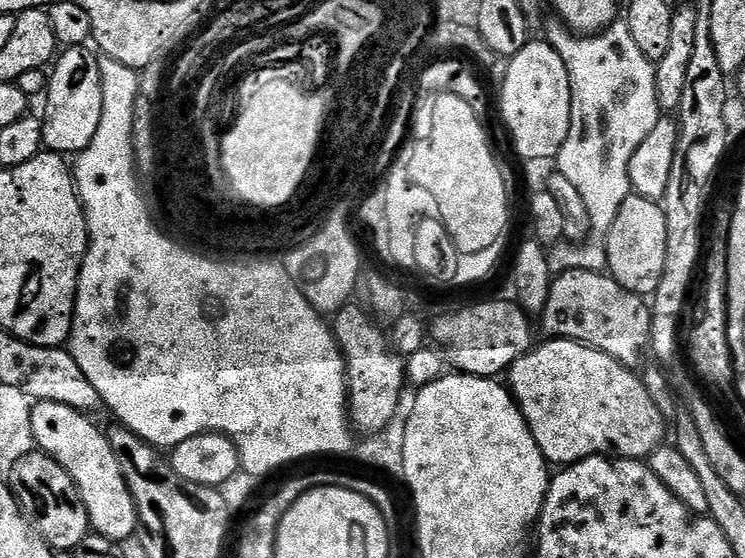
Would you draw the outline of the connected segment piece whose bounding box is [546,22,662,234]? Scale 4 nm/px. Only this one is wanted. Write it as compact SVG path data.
M617 22L611 28L599 34L577 34L567 27L559 27L550 29L546 33L546 39L554 50L558 50L558 54L562 58L562 62L566 62L566 70L570 74L572 125L562 150L556 155L555 167L558 169L559 175L564 176L566 182L570 182L570 186L574 186L574 190L578 190L578 194L582 194L582 202L586 204L586 214L590 214L592 232L606 234L610 230L610 226L614 226L614 218L618 218L618 210L622 210L622 202L626 202L626 198L632 192L632 183L628 177L630 158L634 158L634 150L638 150L638 146L642 146L642 138L646 138L646 134L650 134L650 130L654 130L654 126L662 119L660 103L656 97L656 65L646 58L646 54L642 54L642 50L638 50L638 46L634 43L634 38L630 35L627 23Z

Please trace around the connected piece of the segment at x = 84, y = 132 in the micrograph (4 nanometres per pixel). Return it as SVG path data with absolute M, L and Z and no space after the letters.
M85 45L65 49L55 61L49 73L48 86L44 91L44 112L40 117L43 122L43 142L47 151L58 152L61 155L76 156L93 141L102 116L102 84L99 55Z

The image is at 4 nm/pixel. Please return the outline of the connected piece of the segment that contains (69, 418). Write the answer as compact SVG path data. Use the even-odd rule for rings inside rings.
M41 400L33 403L30 426L34 430L36 448L45 452L50 458L54 458L54 462L58 462L58 466L62 466L66 470L66 474L70 474L70 478L74 478L82 502L88 510L89 523L94 527L95 535L105 536L107 540L121 542L137 535L142 523L137 512L135 499L131 496L131 490L127 488L122 470L118 466L118 458L110 446L107 435L102 431L102 428L100 432L99 426L92 420L95 419L89 418L85 413L74 410L65 404Z

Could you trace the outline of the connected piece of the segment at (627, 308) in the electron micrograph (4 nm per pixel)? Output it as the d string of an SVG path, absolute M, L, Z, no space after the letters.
M590 270L561 272L553 279L546 310L538 323L544 327L544 336L557 340L573 340L587 348L610 354L625 368L639 369L644 352L649 351L652 310L645 297L623 288L611 275Z

